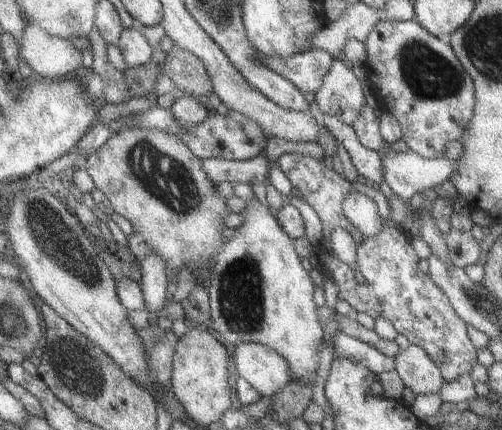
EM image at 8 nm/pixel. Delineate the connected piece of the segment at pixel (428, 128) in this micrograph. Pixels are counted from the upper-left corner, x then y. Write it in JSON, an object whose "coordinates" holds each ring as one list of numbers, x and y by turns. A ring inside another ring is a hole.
{"coordinates":[[412,19,398,22,376,22,365,39,366,60,363,77,380,101,380,108,398,122,401,139,408,149,422,158,442,157,446,144,459,141,474,110,473,81,458,62,448,44,423,30]]}

